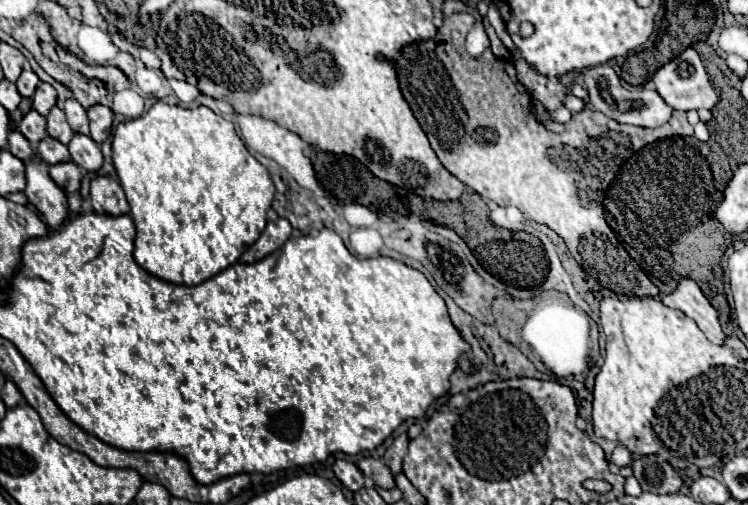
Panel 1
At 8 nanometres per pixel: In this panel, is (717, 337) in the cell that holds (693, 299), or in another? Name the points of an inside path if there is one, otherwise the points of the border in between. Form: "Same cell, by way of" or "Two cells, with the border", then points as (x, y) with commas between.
Same cell, by way of (709, 317)

